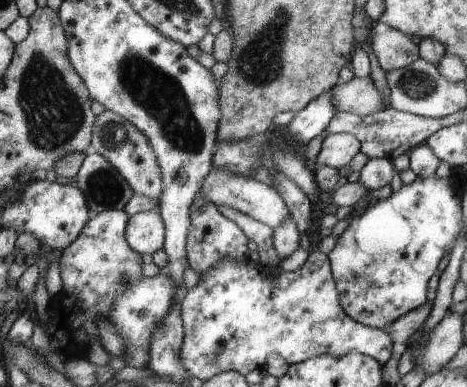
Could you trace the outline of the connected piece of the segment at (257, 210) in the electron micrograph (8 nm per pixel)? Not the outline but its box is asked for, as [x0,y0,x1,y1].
[199,166,289,228]

